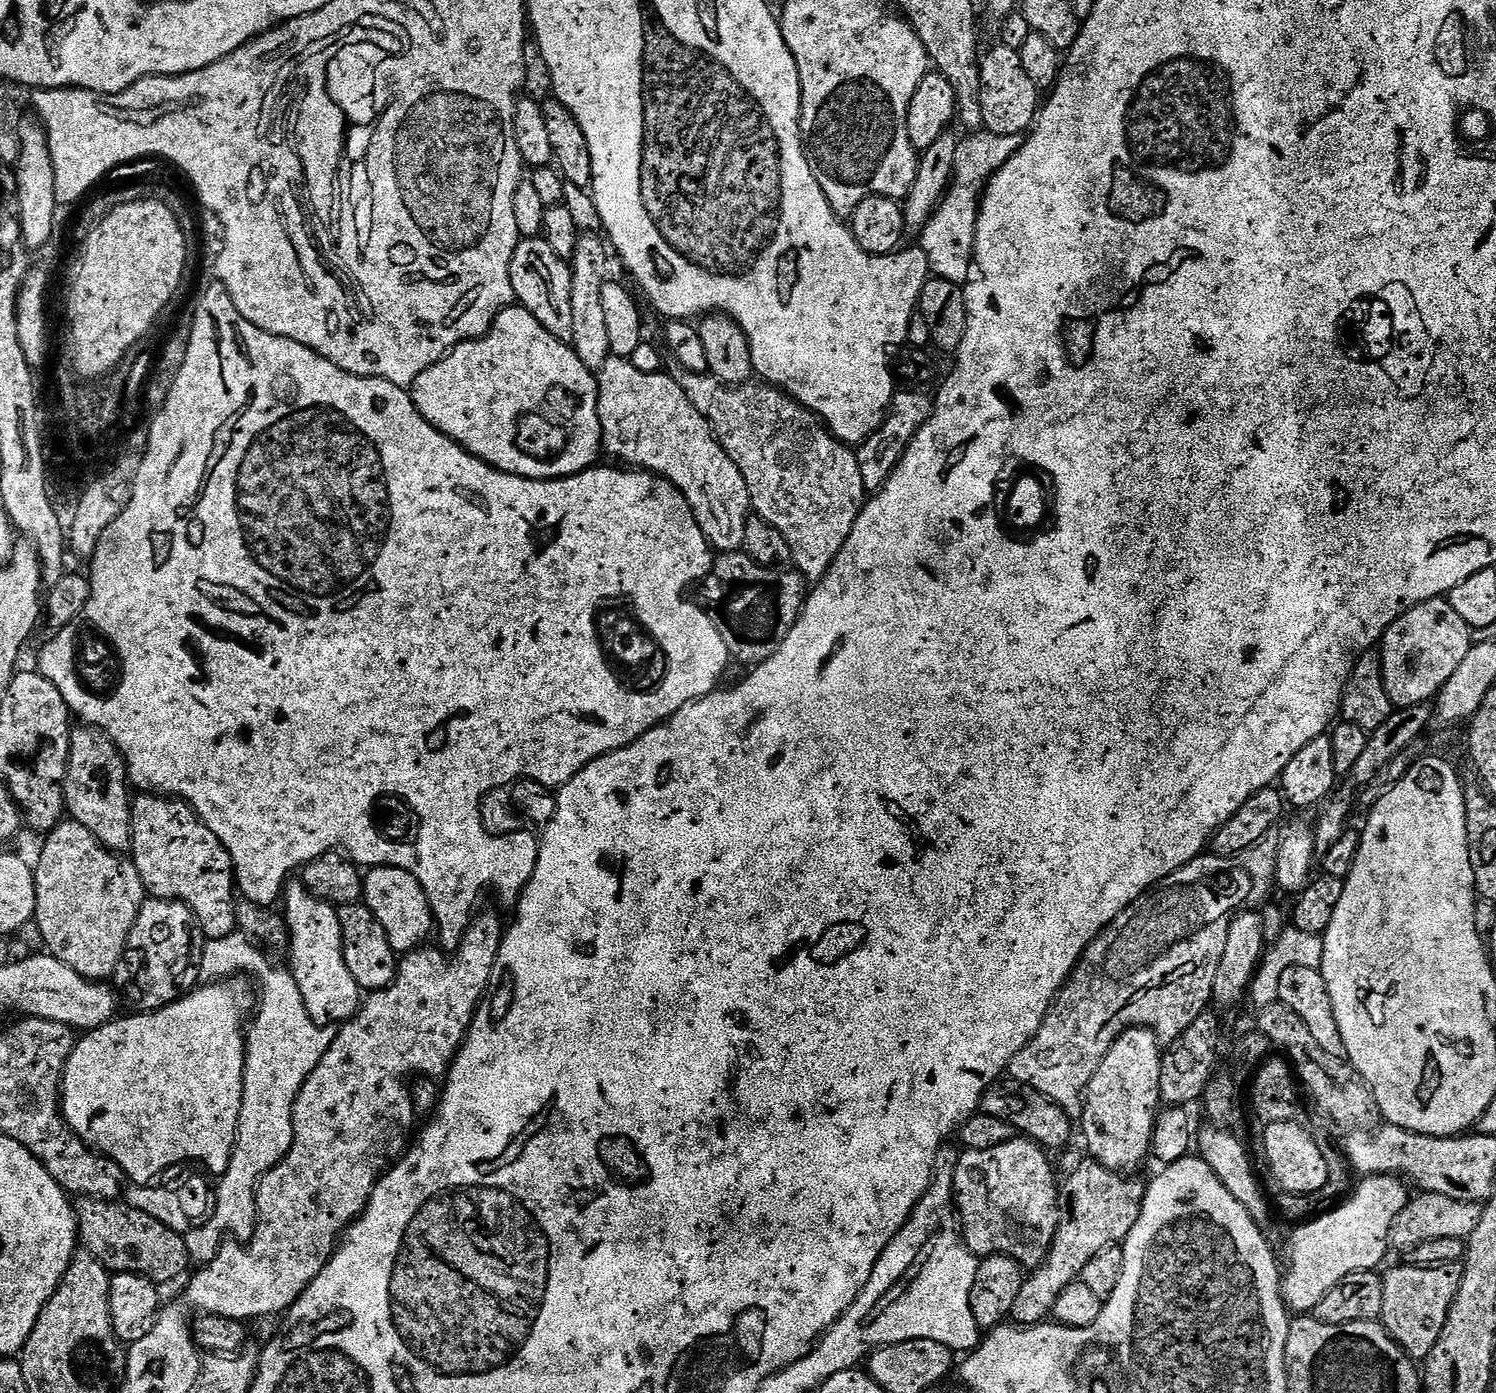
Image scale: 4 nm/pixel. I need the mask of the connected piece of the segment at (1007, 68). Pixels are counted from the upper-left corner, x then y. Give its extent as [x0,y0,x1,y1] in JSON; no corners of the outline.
[980,43,1042,134]

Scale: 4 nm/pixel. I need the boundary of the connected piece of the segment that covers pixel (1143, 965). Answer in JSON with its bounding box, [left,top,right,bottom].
[1010,838,1276,1118]

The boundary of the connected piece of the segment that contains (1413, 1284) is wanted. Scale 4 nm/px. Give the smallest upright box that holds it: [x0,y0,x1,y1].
[1380,1264,1461,1362]

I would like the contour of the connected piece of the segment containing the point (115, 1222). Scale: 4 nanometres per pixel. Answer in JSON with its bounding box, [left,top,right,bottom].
[74,1198,188,1282]

